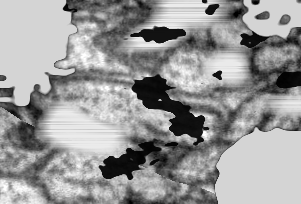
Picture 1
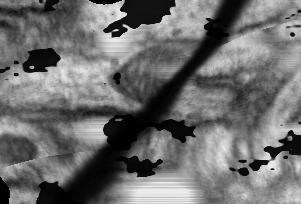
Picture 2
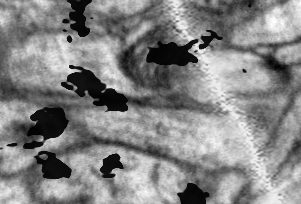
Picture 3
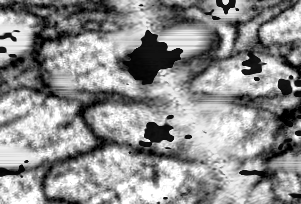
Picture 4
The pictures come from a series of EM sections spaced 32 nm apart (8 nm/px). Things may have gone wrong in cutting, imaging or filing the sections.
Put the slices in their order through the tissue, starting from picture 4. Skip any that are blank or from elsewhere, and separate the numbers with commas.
4, 3, 2, 1

